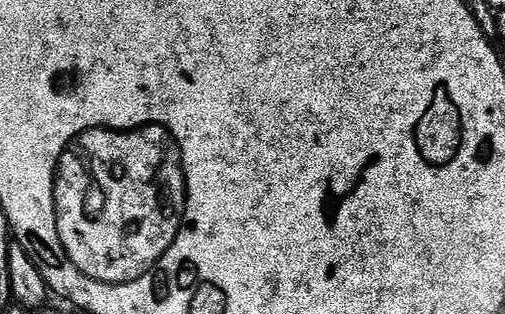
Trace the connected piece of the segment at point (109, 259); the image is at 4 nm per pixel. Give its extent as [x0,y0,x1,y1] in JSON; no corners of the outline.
[52,121,192,289]

